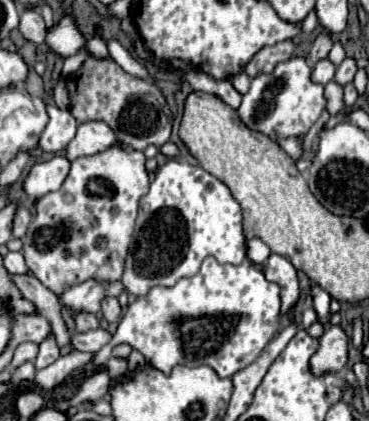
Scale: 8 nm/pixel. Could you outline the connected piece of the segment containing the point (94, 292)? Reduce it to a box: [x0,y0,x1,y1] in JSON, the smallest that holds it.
[59,279,123,313]

